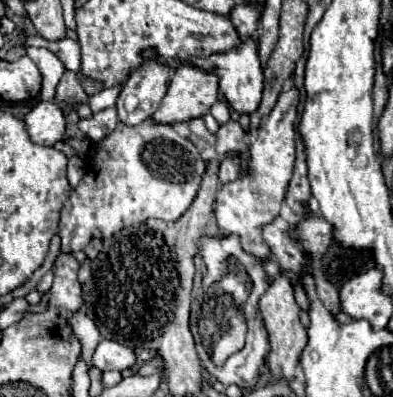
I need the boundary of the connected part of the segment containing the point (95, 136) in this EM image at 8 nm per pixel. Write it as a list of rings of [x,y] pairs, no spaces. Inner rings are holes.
[[[107,107],[99,113],[93,113],[93,117],[89,119],[79,119],[79,129],[87,135],[87,139],[91,141],[99,141],[105,135],[109,135],[115,125],[117,125],[117,109],[115,107]]]

